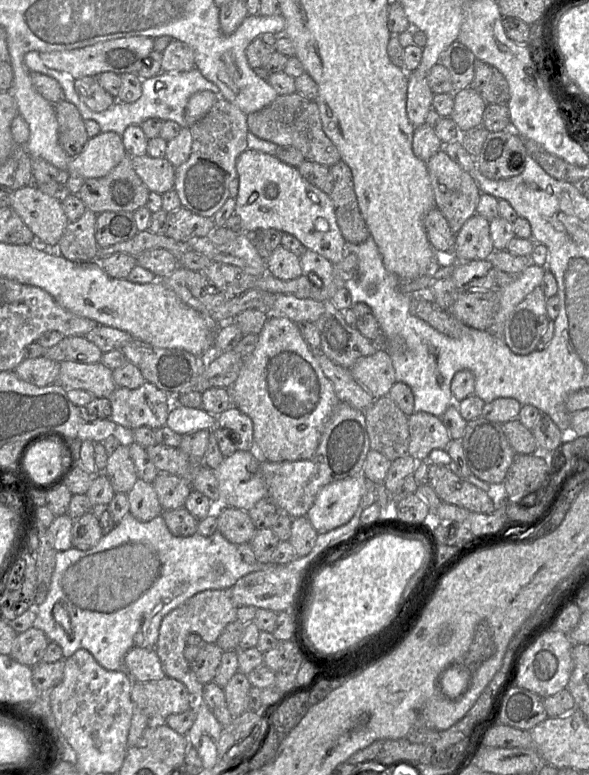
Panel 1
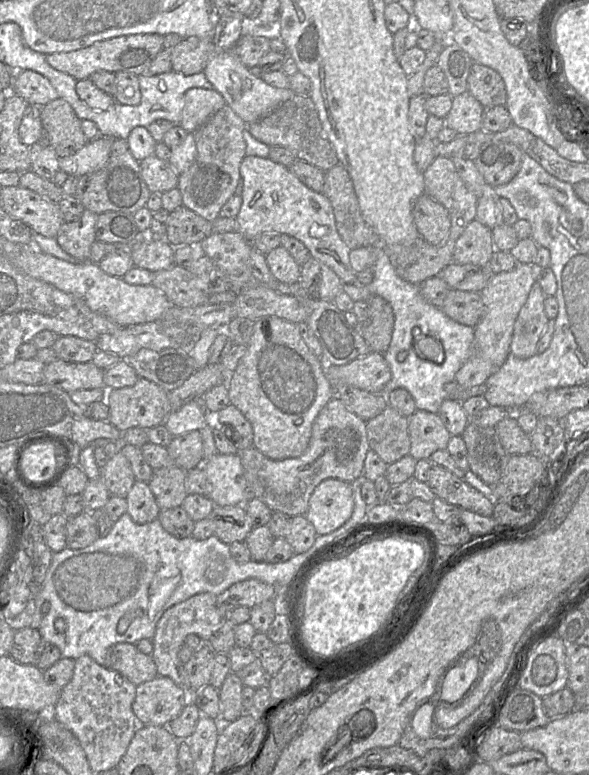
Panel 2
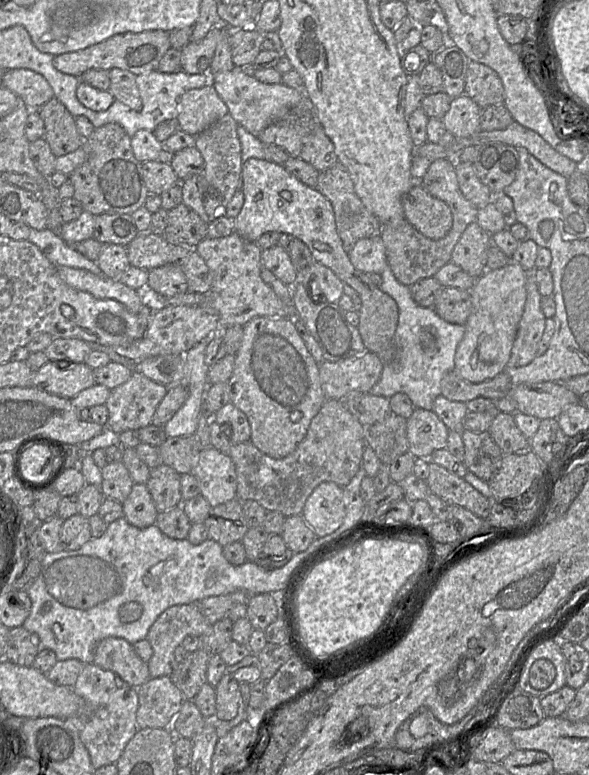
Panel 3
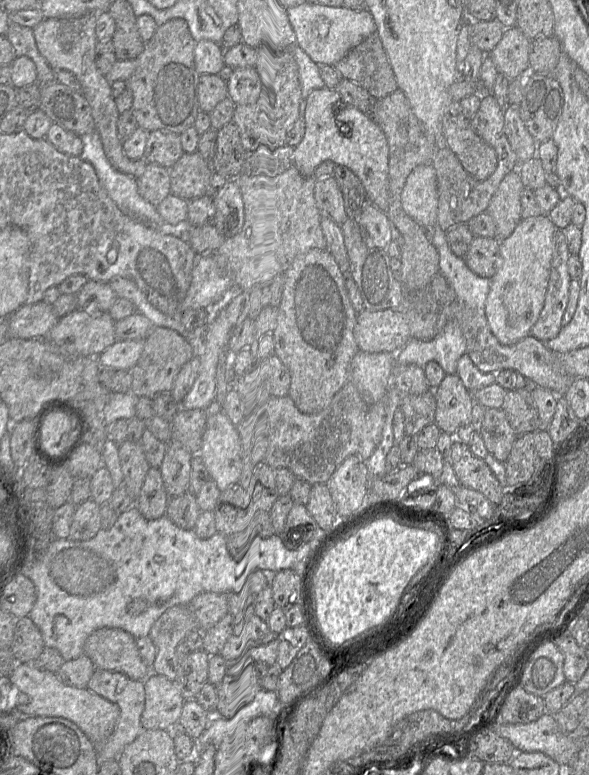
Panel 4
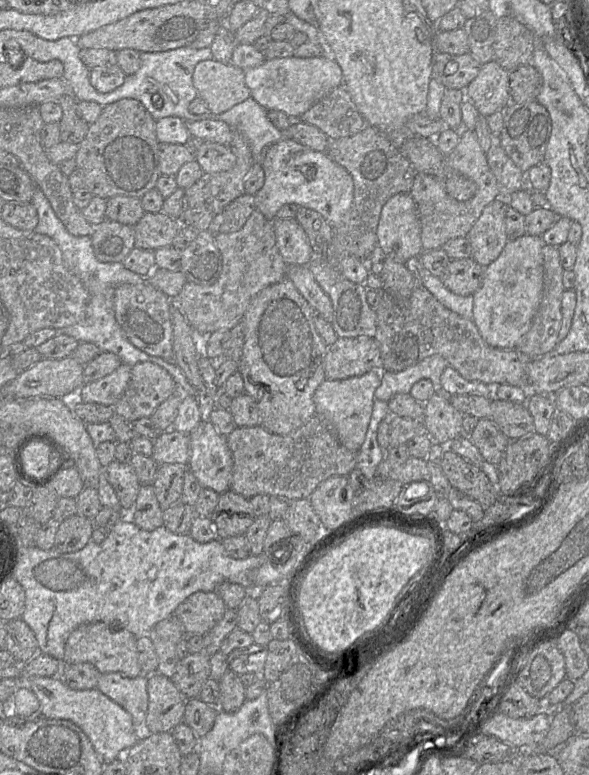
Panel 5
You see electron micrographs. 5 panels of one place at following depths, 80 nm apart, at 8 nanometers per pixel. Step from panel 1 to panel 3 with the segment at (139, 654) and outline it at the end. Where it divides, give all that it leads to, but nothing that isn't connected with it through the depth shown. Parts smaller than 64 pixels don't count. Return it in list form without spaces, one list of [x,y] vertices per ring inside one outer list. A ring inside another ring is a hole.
[[[122,638],[101,640],[94,650],[92,663],[114,672],[132,687],[139,687],[151,678],[148,662],[137,655],[133,644]]]

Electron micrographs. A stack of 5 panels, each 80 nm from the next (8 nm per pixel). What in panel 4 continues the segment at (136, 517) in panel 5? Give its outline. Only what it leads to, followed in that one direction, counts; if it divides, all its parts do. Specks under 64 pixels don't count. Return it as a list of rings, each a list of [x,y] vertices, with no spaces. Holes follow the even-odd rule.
[[[150,467],[138,494],[138,509],[146,519],[158,519],[165,515],[169,503],[159,468]]]

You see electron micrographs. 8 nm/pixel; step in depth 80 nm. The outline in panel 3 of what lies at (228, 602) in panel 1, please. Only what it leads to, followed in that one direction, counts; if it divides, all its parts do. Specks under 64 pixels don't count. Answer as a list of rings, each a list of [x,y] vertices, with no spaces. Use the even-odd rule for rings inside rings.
[[[199,603],[174,605],[162,612],[150,627],[146,637],[153,650],[152,657],[148,661],[151,678],[175,676],[178,666],[175,649],[187,636],[204,637],[209,632],[211,625],[201,612]]]

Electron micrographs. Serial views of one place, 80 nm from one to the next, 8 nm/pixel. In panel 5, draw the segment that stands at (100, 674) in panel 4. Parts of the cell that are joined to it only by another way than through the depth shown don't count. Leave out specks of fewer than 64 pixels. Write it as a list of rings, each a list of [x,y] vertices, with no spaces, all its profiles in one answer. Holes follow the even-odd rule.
[[[120,673],[101,674],[96,688],[112,701],[124,708],[132,717],[136,730],[144,731],[146,714],[148,710],[147,678],[149,675],[139,675],[135,678],[128,678]]]

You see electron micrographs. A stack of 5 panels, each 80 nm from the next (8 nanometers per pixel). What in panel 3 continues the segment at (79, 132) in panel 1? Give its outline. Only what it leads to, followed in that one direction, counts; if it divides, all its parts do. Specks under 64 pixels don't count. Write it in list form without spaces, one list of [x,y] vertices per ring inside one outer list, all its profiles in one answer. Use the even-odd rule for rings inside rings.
[[[57,98],[51,99],[38,109],[45,124],[44,139],[56,157],[76,151],[84,144],[78,131],[76,118]]]

